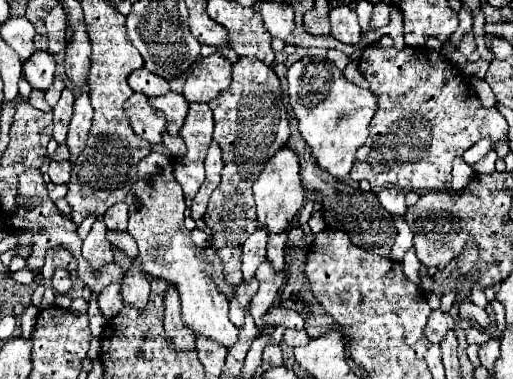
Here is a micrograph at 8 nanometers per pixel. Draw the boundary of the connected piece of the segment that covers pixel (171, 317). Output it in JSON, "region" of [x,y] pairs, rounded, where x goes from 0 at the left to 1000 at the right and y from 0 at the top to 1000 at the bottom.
{"region":[[[339,760],[327,765],[324,776],[324,823],[320,823],[320,871],[324,871],[324,892],[339,908],[343,923],[378,923],[378,887],[374,876],[359,860],[355,834],[351,834],[351,781]]]}

